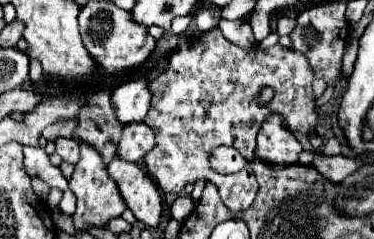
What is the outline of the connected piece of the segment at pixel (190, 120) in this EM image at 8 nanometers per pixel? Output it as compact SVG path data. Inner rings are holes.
M211 29L207 33L197 33L193 35L195 41L189 43L189 37L181 33L179 43L175 53L169 59L167 69L153 81L149 81L151 89L151 107L145 117L145 125L149 125L155 133L155 147L143 157L145 171L151 175L151 179L157 183L157 187L163 193L179 195L181 189L191 183L191 181L207 181L213 183L219 193L223 203L231 211L245 211L251 201L257 195L257 179L249 169L243 169L241 173L235 175L219 175L209 169L209 151L219 147L219 145L229 145L235 147L249 163L253 163L253 149L255 149L255 137L267 119L267 115L277 113L283 117L283 125L291 129L293 133L303 133L311 135L317 127L317 107L315 107L315 95L311 89L313 83L313 73L309 67L309 61L303 53L295 49L281 47L279 43L269 49L241 49L241 47L227 41L221 33L221 29ZM261 87L273 87L275 97L267 105L259 105L257 95Z

